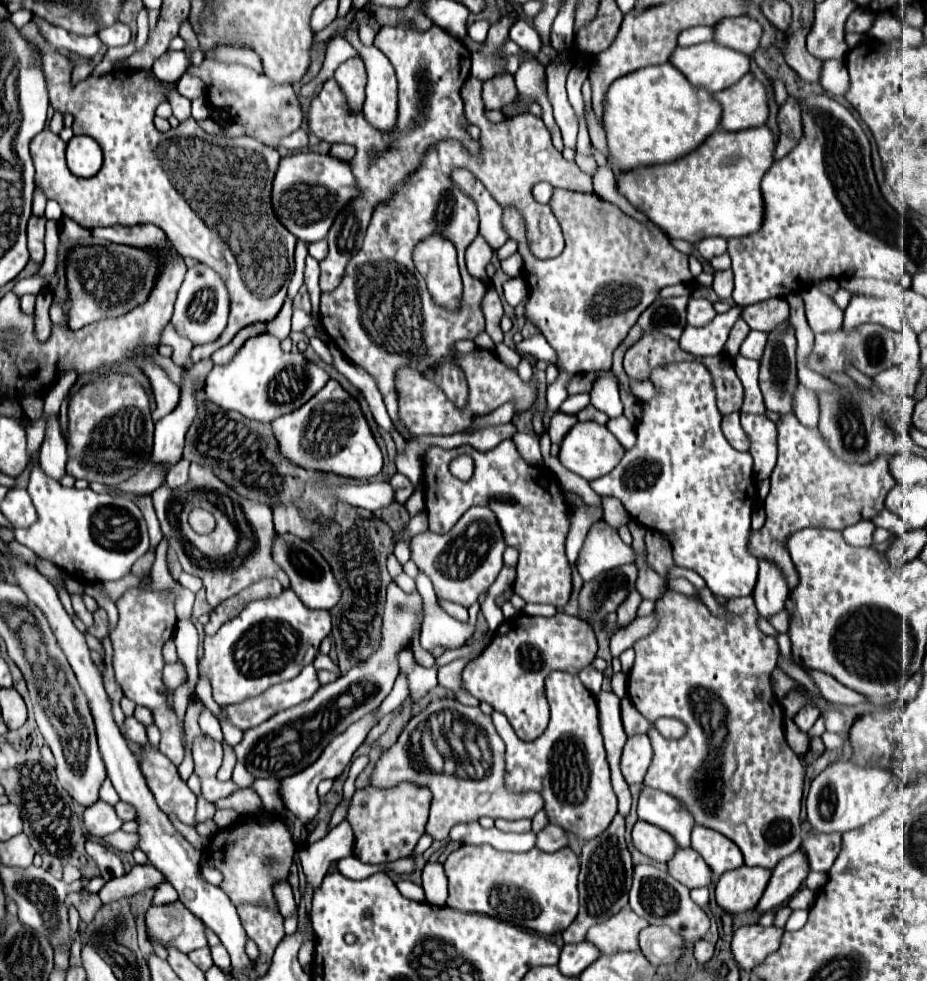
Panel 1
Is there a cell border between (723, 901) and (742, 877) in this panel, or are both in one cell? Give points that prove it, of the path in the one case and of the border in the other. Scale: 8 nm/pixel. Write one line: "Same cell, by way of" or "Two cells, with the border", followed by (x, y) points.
Same cell, by way of (732, 884)

